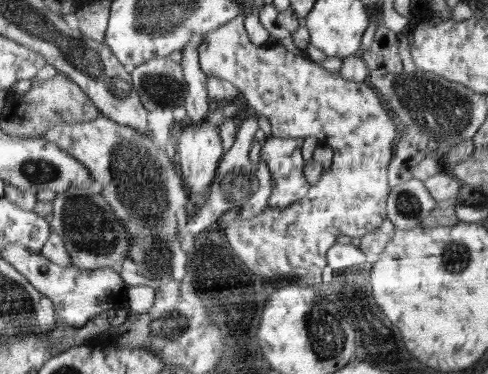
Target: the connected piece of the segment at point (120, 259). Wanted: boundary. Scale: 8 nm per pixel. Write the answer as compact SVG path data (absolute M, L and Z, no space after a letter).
M67 190L57 194L52 205L53 220L49 225L61 235L73 265L83 270L112 268L120 272L121 267L129 262L130 234L101 193L74 194Z

